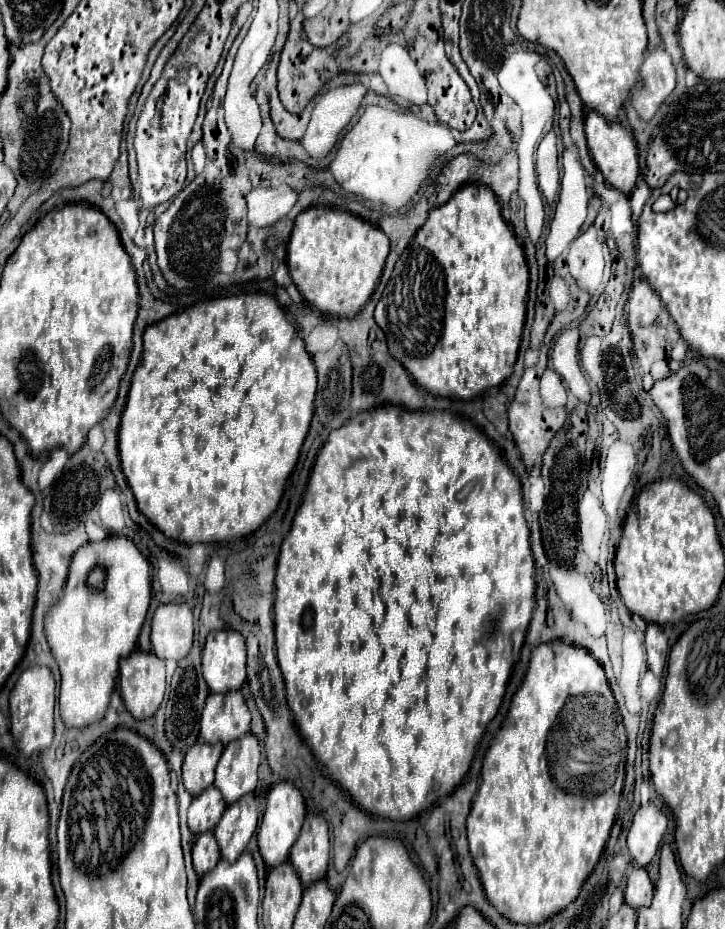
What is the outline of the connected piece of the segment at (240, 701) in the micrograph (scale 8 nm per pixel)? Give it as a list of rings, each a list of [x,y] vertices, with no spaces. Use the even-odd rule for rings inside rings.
[[[240,690],[208,694],[200,716],[200,738],[204,742],[228,744],[250,732],[250,712]]]

